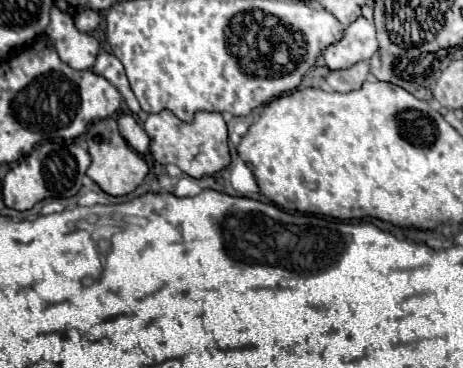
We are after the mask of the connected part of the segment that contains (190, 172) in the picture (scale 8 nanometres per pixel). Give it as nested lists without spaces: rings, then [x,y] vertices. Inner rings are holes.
[[[163,110],[159,114],[149,114],[143,128],[151,138],[153,158],[159,164],[177,164],[191,178],[213,176],[231,164],[227,124],[219,112],[197,112],[195,120],[185,124],[171,112]]]

